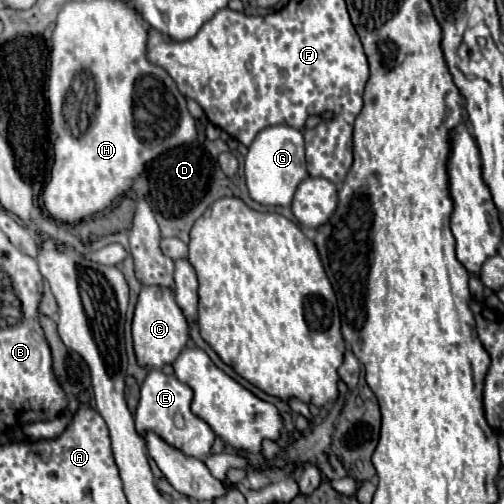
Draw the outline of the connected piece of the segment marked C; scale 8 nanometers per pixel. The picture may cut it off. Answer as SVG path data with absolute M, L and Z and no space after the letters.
M160 285L142 287L134 311L132 321L132 337L134 337L134 351L136 359L144 367L162 369L162 365L172 363L180 351L188 343L188 319L176 303L174 289L162 289Z

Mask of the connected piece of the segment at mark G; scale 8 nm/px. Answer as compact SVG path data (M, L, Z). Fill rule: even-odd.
M290 125L266 127L248 147L244 157L244 179L250 197L266 207L290 207L294 191L300 181L308 177L306 159L304 159L304 137L302 131Z

